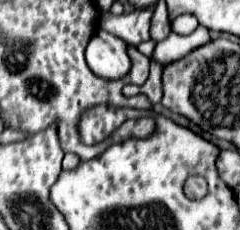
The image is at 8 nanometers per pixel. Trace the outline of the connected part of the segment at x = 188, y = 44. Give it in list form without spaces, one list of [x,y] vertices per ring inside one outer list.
[[[198,26],[188,36],[180,36],[176,32],[171,32],[166,39],[156,44],[150,59],[154,59],[164,66],[174,62],[174,60],[184,58],[188,52],[192,52],[192,50],[196,50],[208,42],[210,42],[210,34],[204,26]]]

